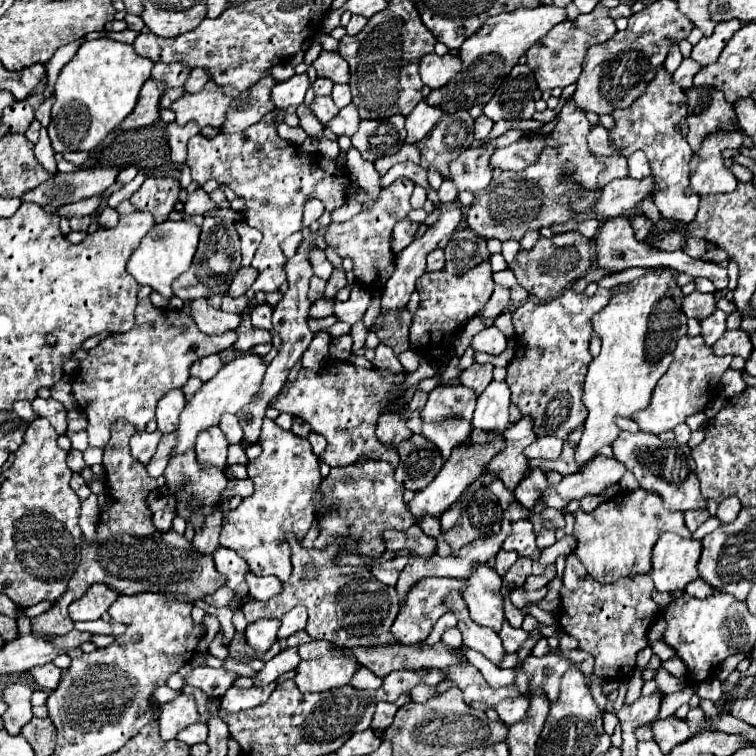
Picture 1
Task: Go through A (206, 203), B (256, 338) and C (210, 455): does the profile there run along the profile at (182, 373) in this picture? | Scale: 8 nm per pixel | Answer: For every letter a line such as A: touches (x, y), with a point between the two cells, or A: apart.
A: apart
B: touches (236, 339)
C: apart

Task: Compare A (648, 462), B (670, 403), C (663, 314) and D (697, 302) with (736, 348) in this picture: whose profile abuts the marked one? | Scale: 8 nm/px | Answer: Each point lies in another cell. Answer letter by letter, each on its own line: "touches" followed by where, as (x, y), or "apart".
A: apart
B: touches (720, 355)
C: apart
D: apart

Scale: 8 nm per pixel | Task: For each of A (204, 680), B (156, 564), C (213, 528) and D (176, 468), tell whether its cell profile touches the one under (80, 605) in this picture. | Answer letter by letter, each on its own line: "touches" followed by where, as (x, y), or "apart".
A: apart
B: touches (84, 593)
C: apart
D: apart

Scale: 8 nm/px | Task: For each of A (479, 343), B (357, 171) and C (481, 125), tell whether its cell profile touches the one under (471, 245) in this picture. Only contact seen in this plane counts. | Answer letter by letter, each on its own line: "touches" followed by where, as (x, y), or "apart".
A: apart
B: apart
C: apart

